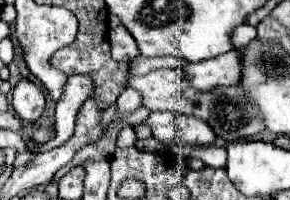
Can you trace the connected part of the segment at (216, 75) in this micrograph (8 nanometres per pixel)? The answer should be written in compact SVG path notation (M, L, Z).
M230 50L210 60L202 60L196 64L188 64L184 68L188 82L196 90L212 90L216 86L238 84L242 78L242 54L238 50Z

